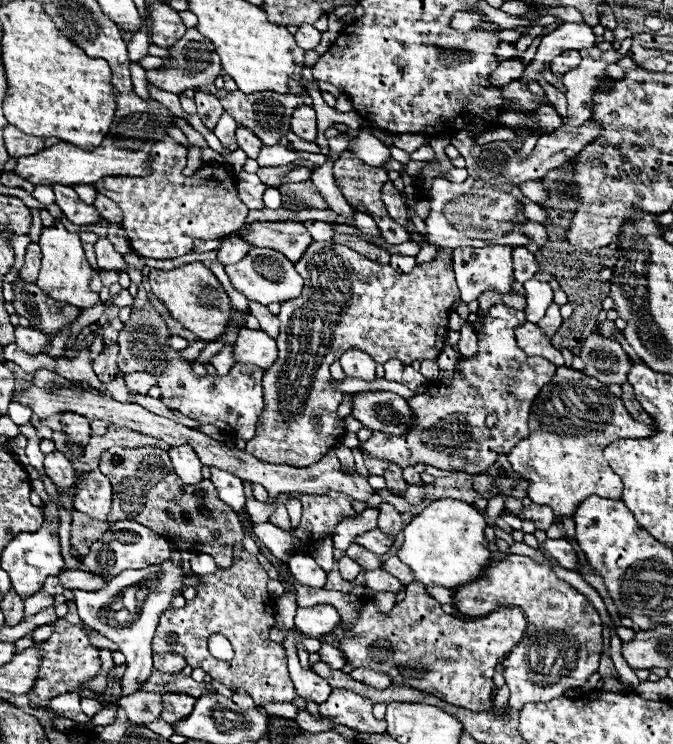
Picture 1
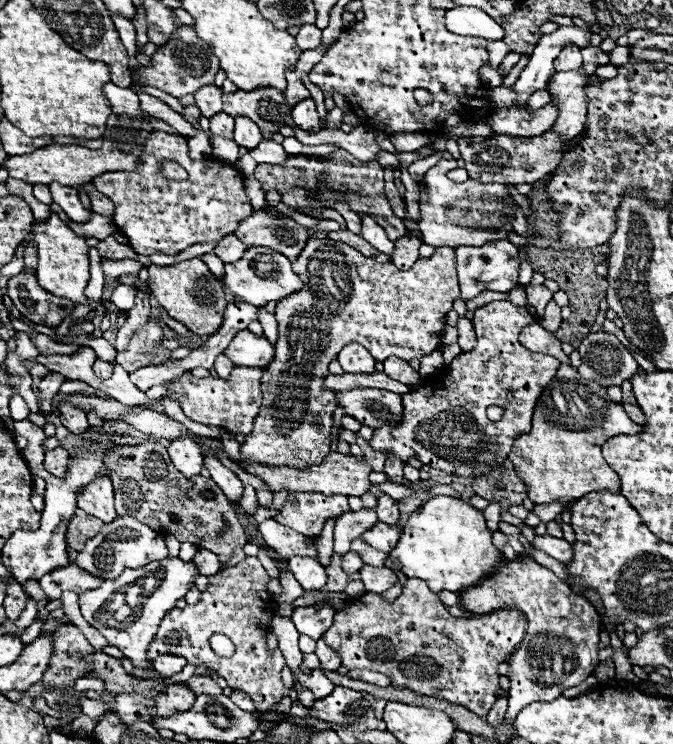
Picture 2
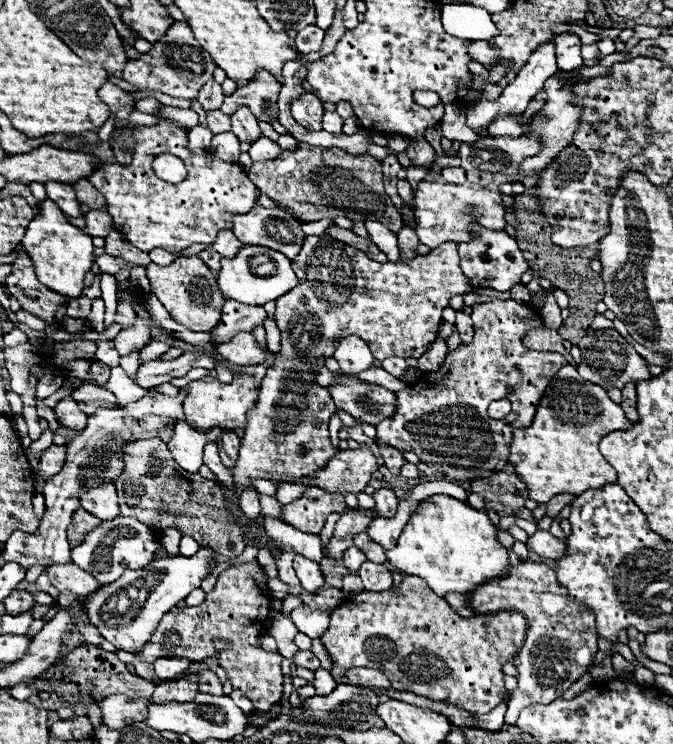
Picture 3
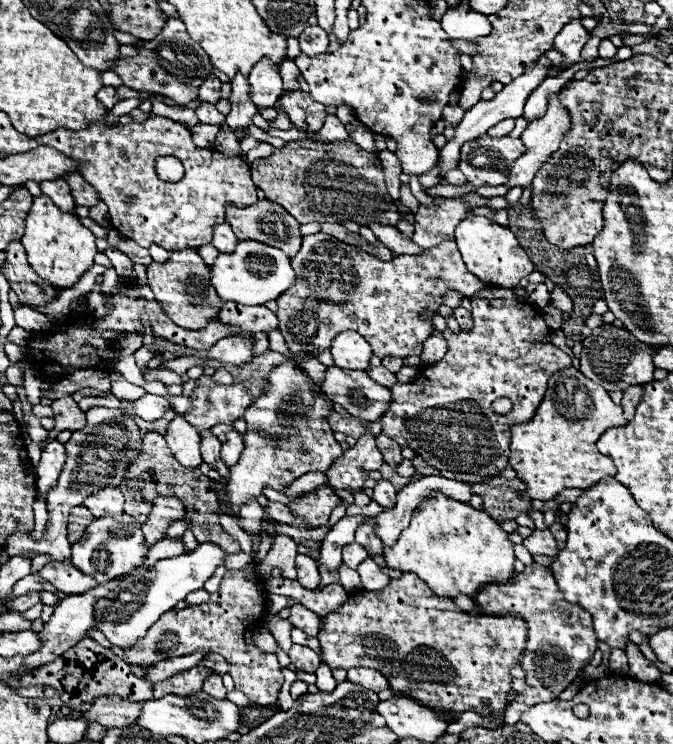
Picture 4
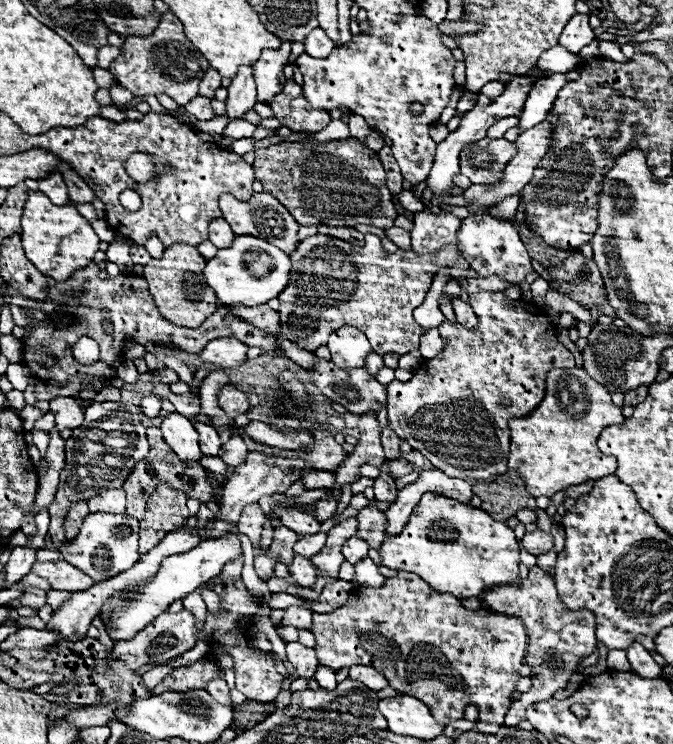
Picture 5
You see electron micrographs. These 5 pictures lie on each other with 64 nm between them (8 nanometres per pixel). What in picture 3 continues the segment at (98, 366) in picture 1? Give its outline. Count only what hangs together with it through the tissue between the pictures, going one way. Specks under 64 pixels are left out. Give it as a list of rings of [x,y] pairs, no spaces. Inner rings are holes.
[[[94,360],[92,368],[90,368],[90,374],[92,374],[92,378],[96,380],[98,386],[104,386],[106,380],[110,378],[110,366],[104,364],[104,362],[100,362],[100,360]]]

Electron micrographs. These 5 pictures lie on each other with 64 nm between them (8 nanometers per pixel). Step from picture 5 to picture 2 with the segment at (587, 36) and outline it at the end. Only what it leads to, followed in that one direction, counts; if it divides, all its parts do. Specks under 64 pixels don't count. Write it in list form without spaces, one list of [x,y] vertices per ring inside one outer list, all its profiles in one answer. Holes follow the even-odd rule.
[[[568,46],[560,52],[560,56],[554,60],[554,70],[562,72],[562,70],[572,70],[572,68],[580,68],[582,64],[582,56],[580,56],[580,48],[576,46]]]

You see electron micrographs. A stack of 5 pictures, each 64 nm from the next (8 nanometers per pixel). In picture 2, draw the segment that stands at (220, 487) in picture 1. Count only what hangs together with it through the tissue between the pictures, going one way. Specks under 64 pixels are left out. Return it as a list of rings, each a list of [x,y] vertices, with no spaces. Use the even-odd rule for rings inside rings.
[[[206,456],[204,466],[210,470],[210,478],[216,480],[218,488],[226,494],[226,498],[230,502],[238,504],[242,498],[242,488],[244,488],[244,484],[238,480],[238,476],[232,470],[228,470],[226,466],[222,466],[222,462],[216,460],[214,456]]]

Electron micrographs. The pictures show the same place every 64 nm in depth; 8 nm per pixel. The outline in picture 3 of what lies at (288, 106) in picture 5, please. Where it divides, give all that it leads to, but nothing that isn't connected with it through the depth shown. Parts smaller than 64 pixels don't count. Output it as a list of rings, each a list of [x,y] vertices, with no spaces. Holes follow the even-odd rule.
[[[304,94],[304,96],[300,96],[298,100],[292,102],[292,116],[294,116],[294,120],[300,126],[308,128],[308,130],[314,130],[314,132],[322,130],[322,124],[320,124],[322,122],[320,120],[322,114],[324,114],[322,102],[316,100],[314,94]]]

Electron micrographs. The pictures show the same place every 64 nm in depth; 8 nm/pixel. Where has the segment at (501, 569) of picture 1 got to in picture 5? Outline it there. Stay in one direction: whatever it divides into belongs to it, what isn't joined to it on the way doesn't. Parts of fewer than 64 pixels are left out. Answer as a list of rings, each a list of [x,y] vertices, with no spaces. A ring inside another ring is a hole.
[[[532,566],[528,578],[518,580],[516,584],[490,588],[488,592],[484,592],[484,596],[480,596],[480,602],[484,610],[490,610],[494,614],[520,618],[528,630],[526,664],[530,666],[532,686],[528,692],[518,694],[518,698],[506,712],[504,722],[506,726],[516,726],[524,720],[522,714],[528,706],[550,700],[558,690],[564,690],[568,680],[576,672],[578,664],[596,650],[596,618],[588,610],[568,610],[556,592],[554,580],[538,566]]]

